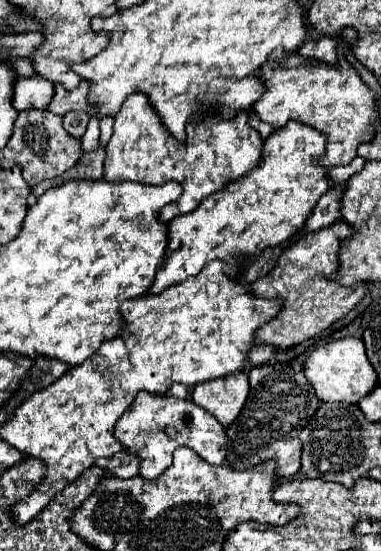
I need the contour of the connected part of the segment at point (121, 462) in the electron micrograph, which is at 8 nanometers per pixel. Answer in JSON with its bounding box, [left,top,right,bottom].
[95,451,139,477]

